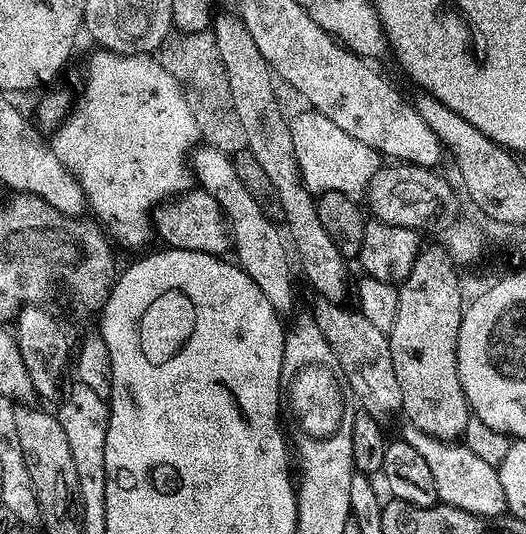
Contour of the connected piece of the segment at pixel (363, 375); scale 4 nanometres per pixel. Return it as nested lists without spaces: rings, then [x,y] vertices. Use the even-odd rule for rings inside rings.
[[[324,296],[318,301],[320,302],[315,306],[313,325],[319,329],[333,352],[336,367],[345,375],[349,390],[351,385],[352,392],[371,406],[398,411],[401,407],[401,388],[397,388],[397,376],[393,372],[393,358],[385,331],[376,328],[370,320],[365,320],[365,316],[358,309],[351,307],[350,310],[347,306],[339,306],[343,304]]]

